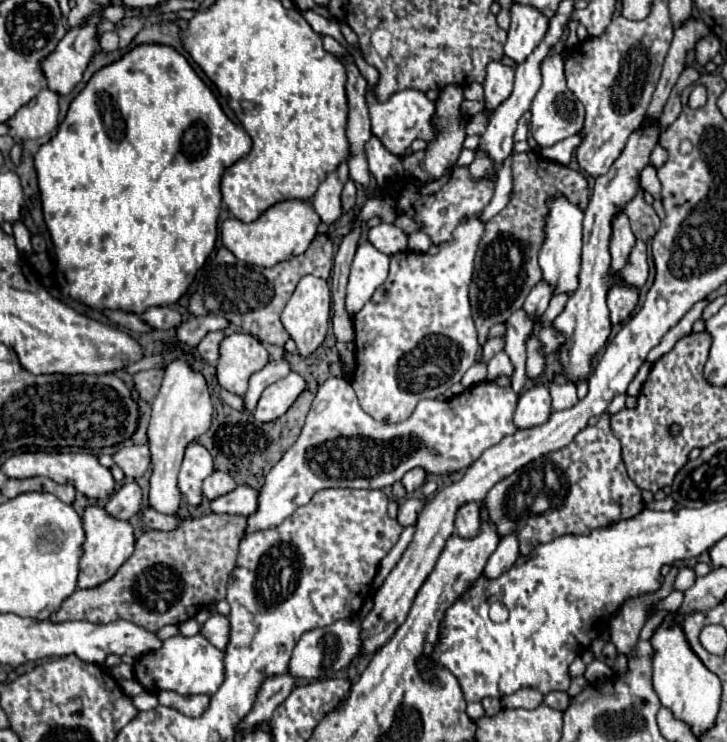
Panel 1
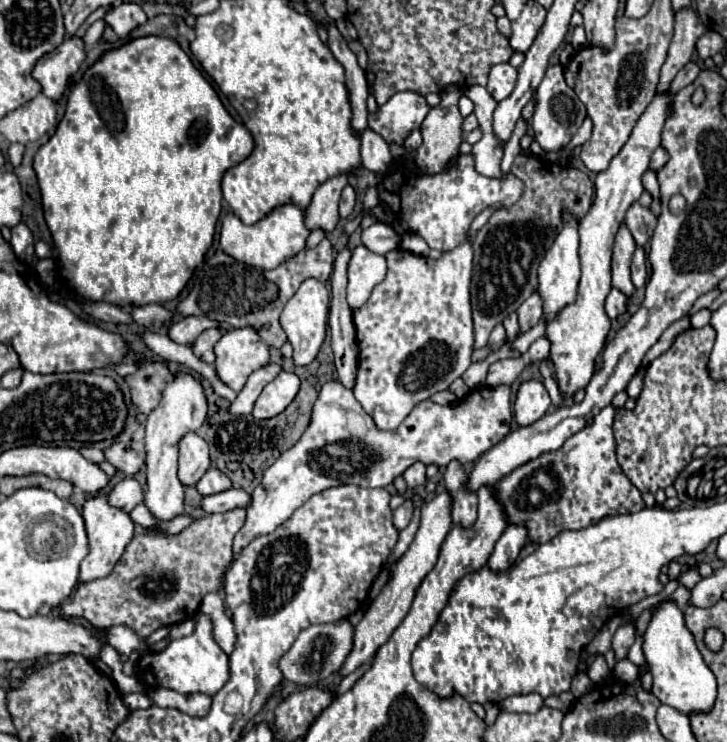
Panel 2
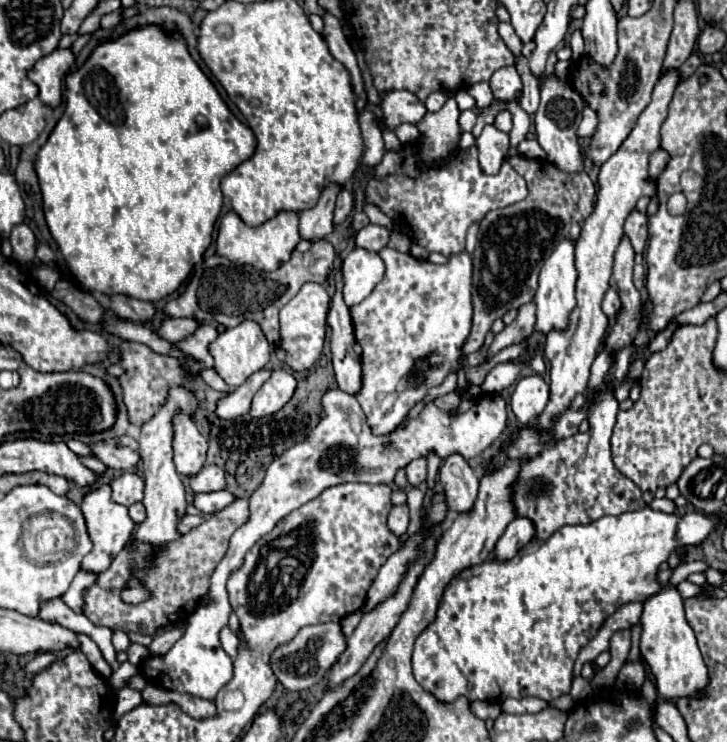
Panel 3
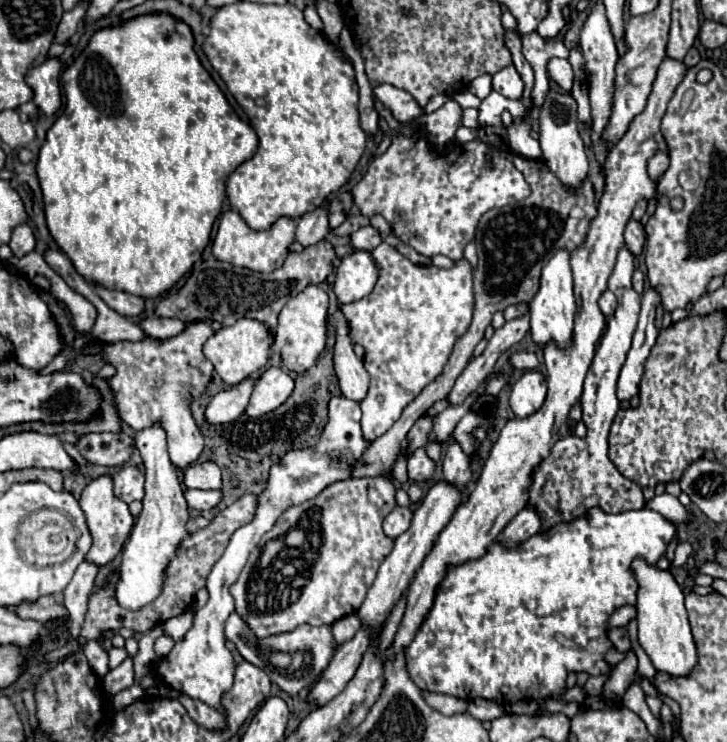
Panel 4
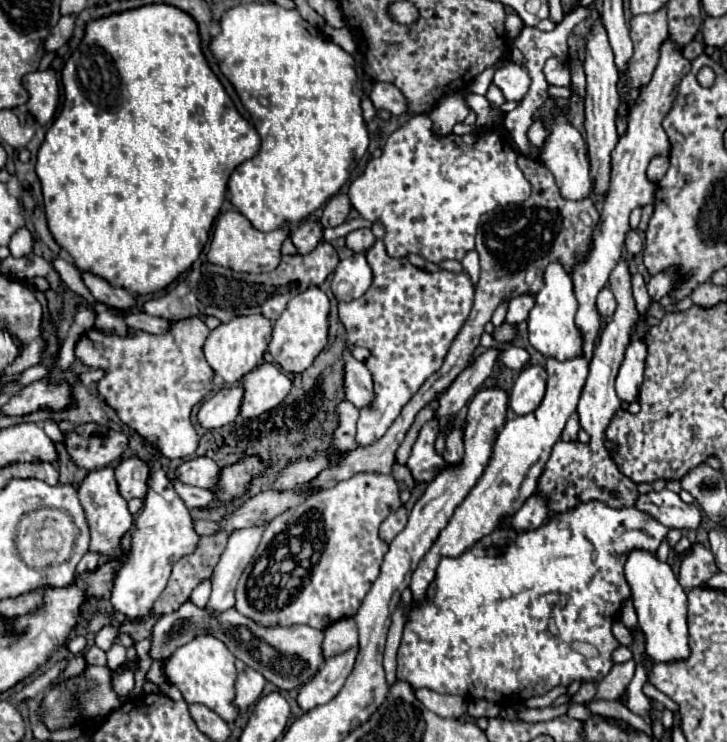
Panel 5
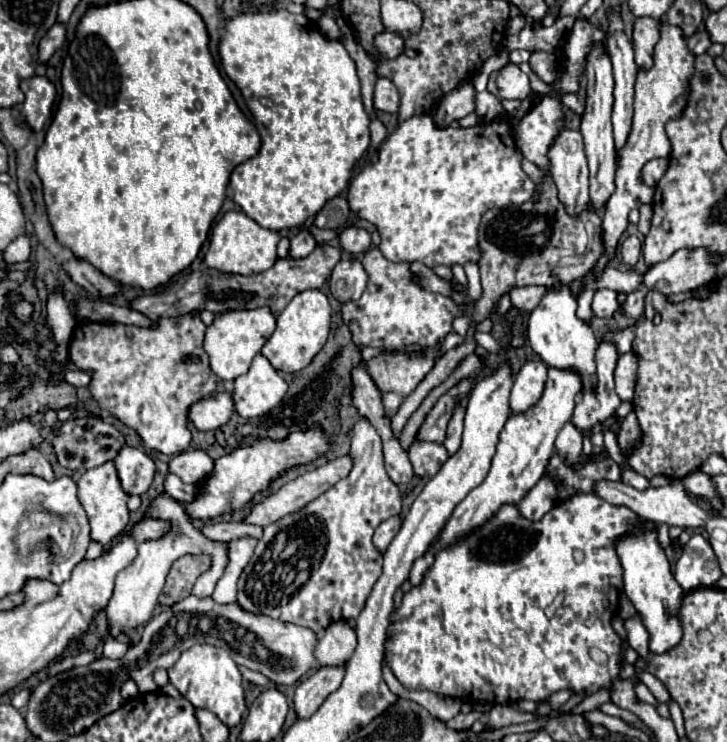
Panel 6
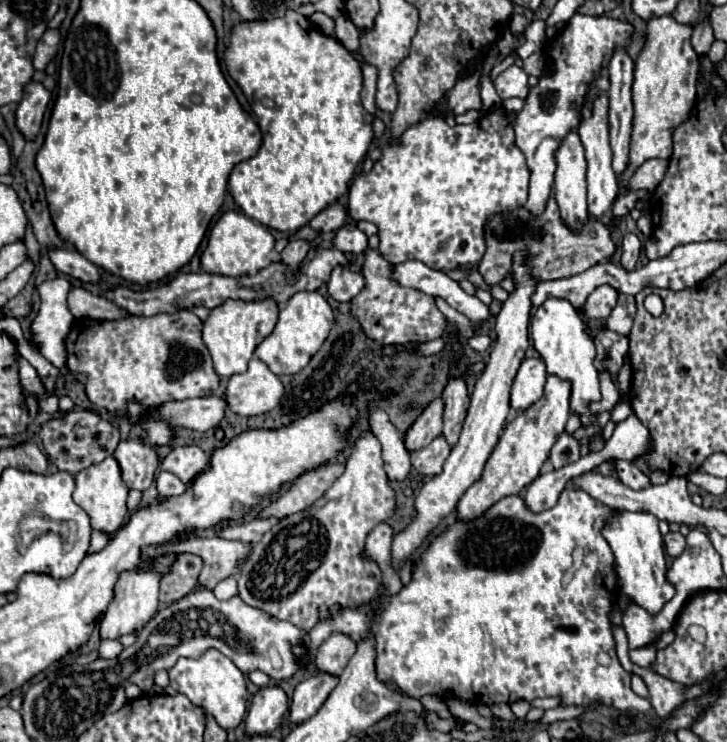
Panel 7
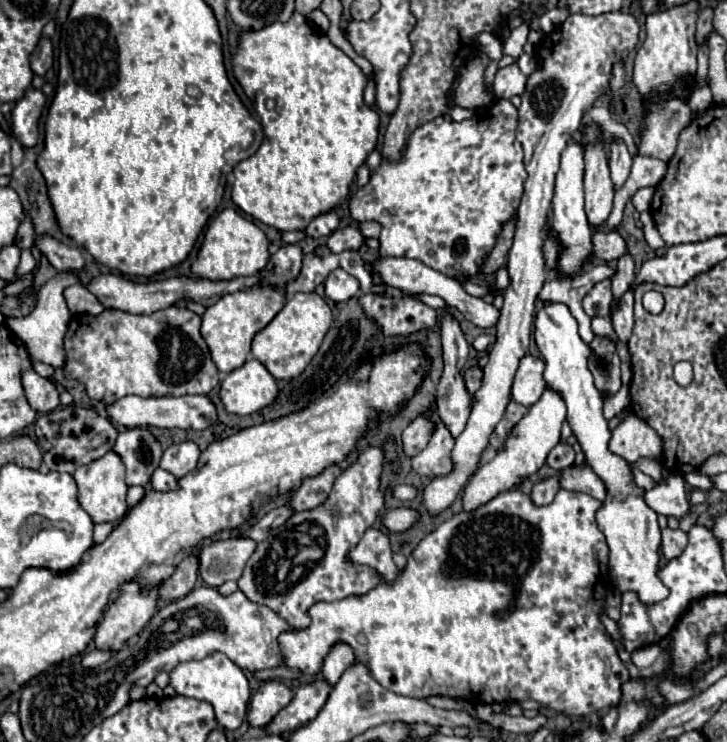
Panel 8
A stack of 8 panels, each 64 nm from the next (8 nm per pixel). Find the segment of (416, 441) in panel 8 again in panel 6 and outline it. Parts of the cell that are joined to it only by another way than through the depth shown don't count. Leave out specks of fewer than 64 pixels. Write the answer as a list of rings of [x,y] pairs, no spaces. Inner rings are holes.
[[[464,380],[464,382],[456,384],[452,390],[448,390],[444,396],[440,396],[438,402],[434,404],[434,408],[426,414],[414,440],[418,440],[418,442],[444,442],[446,422],[450,420],[450,410],[454,408],[456,400],[462,400],[466,396],[470,386],[472,386],[472,382]]]

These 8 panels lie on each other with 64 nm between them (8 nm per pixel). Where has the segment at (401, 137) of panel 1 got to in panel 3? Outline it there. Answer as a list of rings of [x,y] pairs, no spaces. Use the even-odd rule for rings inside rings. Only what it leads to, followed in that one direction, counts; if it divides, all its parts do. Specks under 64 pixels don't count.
[[[390,90],[382,94],[382,112],[388,128],[396,128],[398,124],[410,122],[416,124],[426,114],[426,108],[418,98],[408,90]]]

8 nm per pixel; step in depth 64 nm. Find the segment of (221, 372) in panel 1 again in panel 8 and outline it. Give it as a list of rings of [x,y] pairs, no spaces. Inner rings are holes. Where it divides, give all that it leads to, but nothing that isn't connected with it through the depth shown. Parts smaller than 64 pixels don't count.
[[[286,244],[276,254],[270,256],[266,268],[262,268],[260,282],[248,290],[222,296],[216,304],[208,306],[202,316],[202,338],[210,348],[210,356],[220,372],[230,372],[242,366],[250,354],[252,338],[262,330],[284,306],[286,302],[286,284],[296,280],[302,268],[302,250],[298,244]]]

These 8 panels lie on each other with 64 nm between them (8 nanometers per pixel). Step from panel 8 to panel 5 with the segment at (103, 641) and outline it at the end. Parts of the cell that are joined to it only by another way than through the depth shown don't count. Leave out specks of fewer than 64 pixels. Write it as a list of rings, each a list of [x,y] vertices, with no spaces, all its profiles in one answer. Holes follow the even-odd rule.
[[[152,458],[152,476],[150,476],[150,490],[144,500],[144,508],[136,518],[136,534],[130,544],[130,556],[126,558],[124,566],[120,568],[110,604],[114,612],[122,612],[128,618],[142,618],[148,614],[166,586],[168,572],[176,558],[192,554],[198,548],[200,536],[192,526],[192,518],[184,502],[174,494],[170,486],[170,478],[162,470],[160,462]],[[206,578],[202,584],[199,584],[191,593],[190,599],[196,606],[206,606],[208,598],[210,598],[210,582],[212,578]]]

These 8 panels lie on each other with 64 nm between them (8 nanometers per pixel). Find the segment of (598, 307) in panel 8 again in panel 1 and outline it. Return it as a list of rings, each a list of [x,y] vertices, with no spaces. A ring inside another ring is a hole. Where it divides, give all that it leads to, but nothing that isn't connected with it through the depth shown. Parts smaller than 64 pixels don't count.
[[[612,286],[608,292],[608,310],[610,310],[612,324],[624,322],[632,314],[636,304],[638,304],[636,290],[624,288],[624,286]]]

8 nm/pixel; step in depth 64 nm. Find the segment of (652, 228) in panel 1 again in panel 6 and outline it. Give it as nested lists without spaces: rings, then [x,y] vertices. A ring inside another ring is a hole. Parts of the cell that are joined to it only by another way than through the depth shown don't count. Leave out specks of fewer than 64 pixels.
[[[628,236],[622,242],[622,260],[624,260],[624,264],[634,266],[640,258],[640,252],[642,252],[642,242],[640,242],[638,236]]]

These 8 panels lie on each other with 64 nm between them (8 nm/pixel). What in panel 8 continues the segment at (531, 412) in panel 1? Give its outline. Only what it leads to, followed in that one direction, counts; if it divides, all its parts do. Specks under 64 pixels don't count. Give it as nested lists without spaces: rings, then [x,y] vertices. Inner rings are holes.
[[[526,354],[520,360],[518,372],[516,372],[514,384],[512,384],[514,402],[518,402],[522,406],[532,406],[534,402],[538,402],[538,398],[542,396],[542,392],[546,388],[542,372],[544,372],[544,362],[540,358]]]

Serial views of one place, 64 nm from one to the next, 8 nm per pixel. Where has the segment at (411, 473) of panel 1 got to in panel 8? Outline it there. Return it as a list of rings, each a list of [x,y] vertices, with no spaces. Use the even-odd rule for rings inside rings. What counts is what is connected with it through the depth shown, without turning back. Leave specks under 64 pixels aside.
[[[430,412],[430,418],[434,424],[434,430],[430,434],[430,442],[422,452],[418,452],[412,458],[412,468],[420,476],[436,478],[436,476],[446,476],[448,472],[454,470],[454,462],[452,462],[454,436],[442,424],[442,420],[436,412]]]

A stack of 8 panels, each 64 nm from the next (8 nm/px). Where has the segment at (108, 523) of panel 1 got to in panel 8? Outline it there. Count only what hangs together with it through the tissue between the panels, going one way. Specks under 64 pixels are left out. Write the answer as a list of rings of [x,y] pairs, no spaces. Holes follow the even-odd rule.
[[[110,450],[106,452],[102,458],[86,464],[86,466],[80,466],[76,468],[74,472],[74,480],[78,484],[78,502],[80,506],[88,512],[88,516],[92,518],[94,524],[100,524],[100,522],[120,522],[128,510],[128,504],[126,504],[126,482],[124,482],[124,464],[122,464],[122,458]]]

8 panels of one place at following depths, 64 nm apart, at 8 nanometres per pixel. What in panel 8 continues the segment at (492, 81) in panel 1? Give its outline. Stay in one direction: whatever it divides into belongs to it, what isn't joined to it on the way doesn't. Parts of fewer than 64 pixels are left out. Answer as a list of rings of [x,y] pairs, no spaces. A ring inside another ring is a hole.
[[[516,64],[498,68],[494,82],[492,82],[496,98],[512,98],[516,94],[522,94],[524,86],[526,86],[526,76],[520,72]]]

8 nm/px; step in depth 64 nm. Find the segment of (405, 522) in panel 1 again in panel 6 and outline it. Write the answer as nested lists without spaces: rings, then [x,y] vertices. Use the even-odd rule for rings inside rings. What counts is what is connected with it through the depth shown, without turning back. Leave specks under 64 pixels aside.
[[[398,516],[388,518],[386,522],[382,522],[382,524],[376,528],[374,536],[372,536],[374,548],[376,548],[380,554],[384,554],[386,548],[388,548],[388,544],[392,542],[392,538],[394,538],[394,534],[396,534],[398,530],[400,530],[400,518],[398,518]]]

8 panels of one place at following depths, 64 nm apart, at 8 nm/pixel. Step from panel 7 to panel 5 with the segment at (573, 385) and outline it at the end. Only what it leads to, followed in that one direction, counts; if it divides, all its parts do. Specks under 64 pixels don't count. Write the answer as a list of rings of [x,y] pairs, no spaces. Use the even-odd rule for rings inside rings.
[[[552,262],[546,272],[544,272],[544,288],[536,294],[536,304],[530,310],[528,316],[528,338],[530,344],[544,356],[544,358],[556,358],[556,360],[570,360],[582,356],[582,346],[584,338],[580,328],[574,322],[578,302],[574,298],[574,288],[572,288],[572,278],[566,274],[566,270],[558,264]]]

